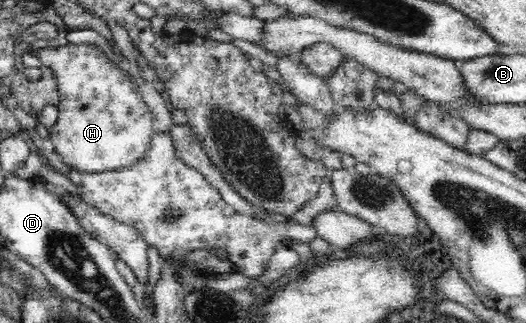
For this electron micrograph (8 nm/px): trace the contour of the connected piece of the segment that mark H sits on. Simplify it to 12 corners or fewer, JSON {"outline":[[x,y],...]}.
{"outline":[[95,44],[37,51],[70,170],[141,160],[151,108]]}

